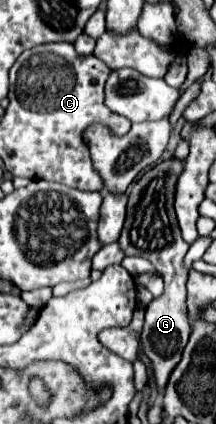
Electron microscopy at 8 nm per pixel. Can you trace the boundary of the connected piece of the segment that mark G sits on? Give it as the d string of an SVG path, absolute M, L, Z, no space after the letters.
M171 157L153 165L149 171L141 175L141 179L133 183L129 201L127 201L127 219L119 237L119 245L125 255L137 255L137 257L149 259L153 267L163 275L163 281L165 281L163 295L155 297L145 309L145 325L141 333L143 349L147 357L153 361L159 393L163 391L165 381L169 379L169 373L175 369L177 361L181 359L181 353L191 333L191 327L187 321L187 305L185 305L185 299L187 299L185 283L187 283L189 269L183 265L183 259L189 251L189 243L183 241L175 211L173 211L173 183L177 183L181 169L183 169L183 161Z

